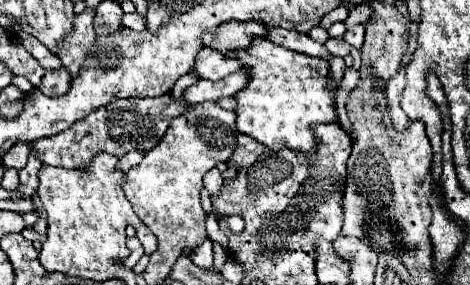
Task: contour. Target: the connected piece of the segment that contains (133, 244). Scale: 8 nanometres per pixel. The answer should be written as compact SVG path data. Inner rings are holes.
M128 239L128 249L130 249L130 255L122 263L126 267L134 267L140 261L140 257L144 255L144 247L142 247L142 243L138 239Z

